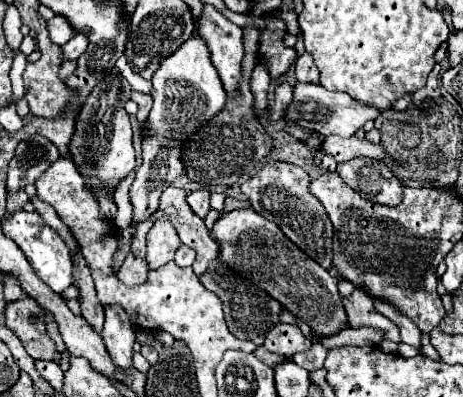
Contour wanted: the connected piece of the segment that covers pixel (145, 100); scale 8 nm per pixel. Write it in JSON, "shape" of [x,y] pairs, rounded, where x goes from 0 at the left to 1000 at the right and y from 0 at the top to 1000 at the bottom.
{"shape":[[[287,232],[287,237],[283,237],[283,252],[300,262],[296,302],[300,302],[300,312],[309,317],[313,297],[317,297],[317,287],[322,287],[322,277],[326,277],[326,242],[322,242],[322,237],[305,237],[305,232]]]}

